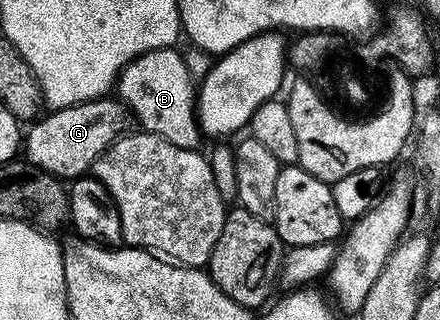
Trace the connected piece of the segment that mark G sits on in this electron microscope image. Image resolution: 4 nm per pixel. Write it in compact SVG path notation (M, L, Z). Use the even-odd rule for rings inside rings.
M116 96L95 98L70 108L52 110L37 117L27 127L22 138L22 154L27 162L61 180L71 180L87 175L92 165L118 139L129 133L134 119L132 111Z

